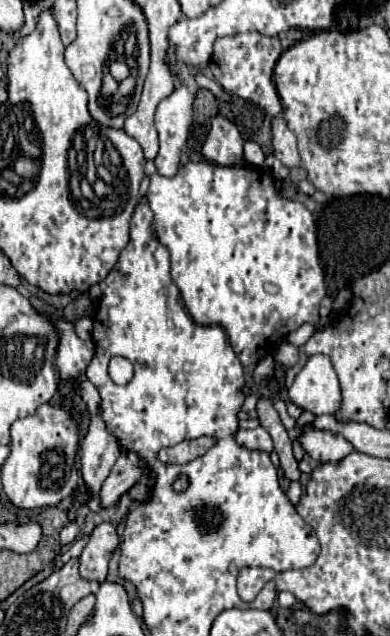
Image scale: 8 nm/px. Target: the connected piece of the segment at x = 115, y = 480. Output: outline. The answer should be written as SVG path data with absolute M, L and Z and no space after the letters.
M125 451L113 465L109 477L101 487L101 505L111 507L123 493L127 493L143 475L145 463L135 451Z

